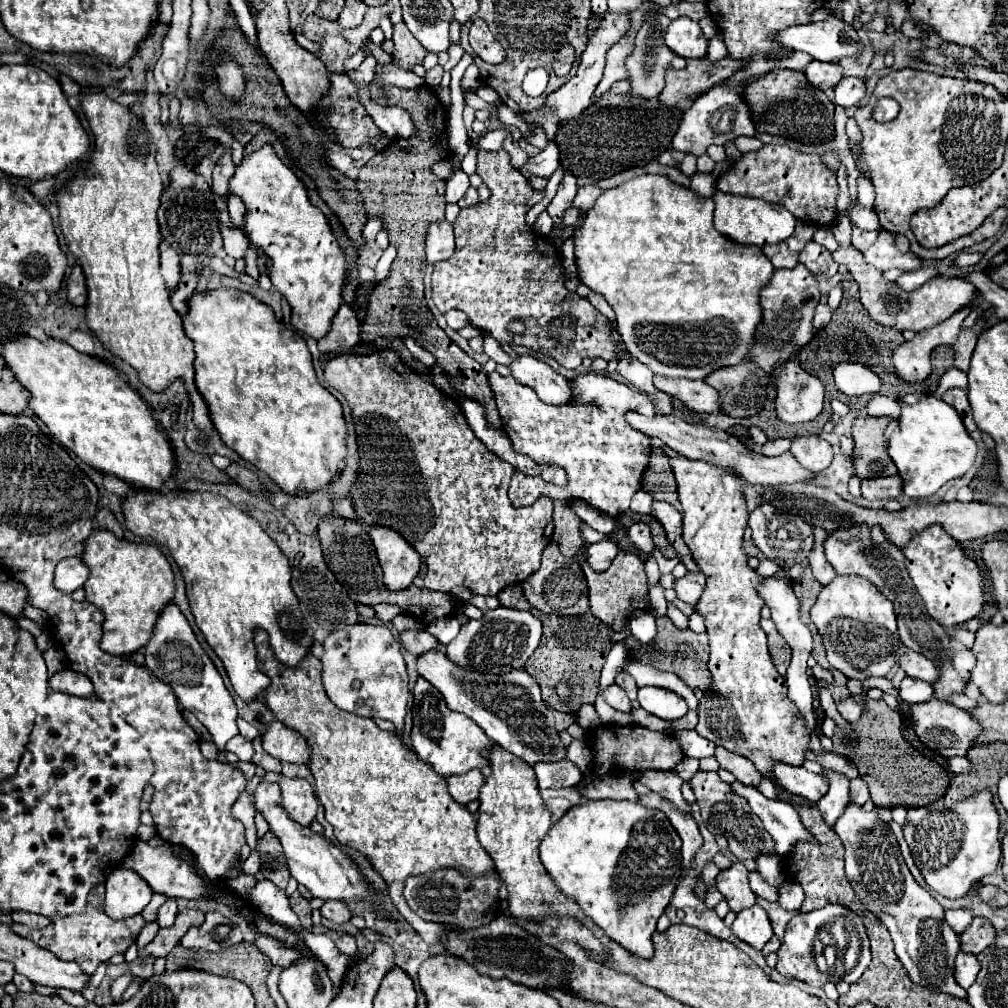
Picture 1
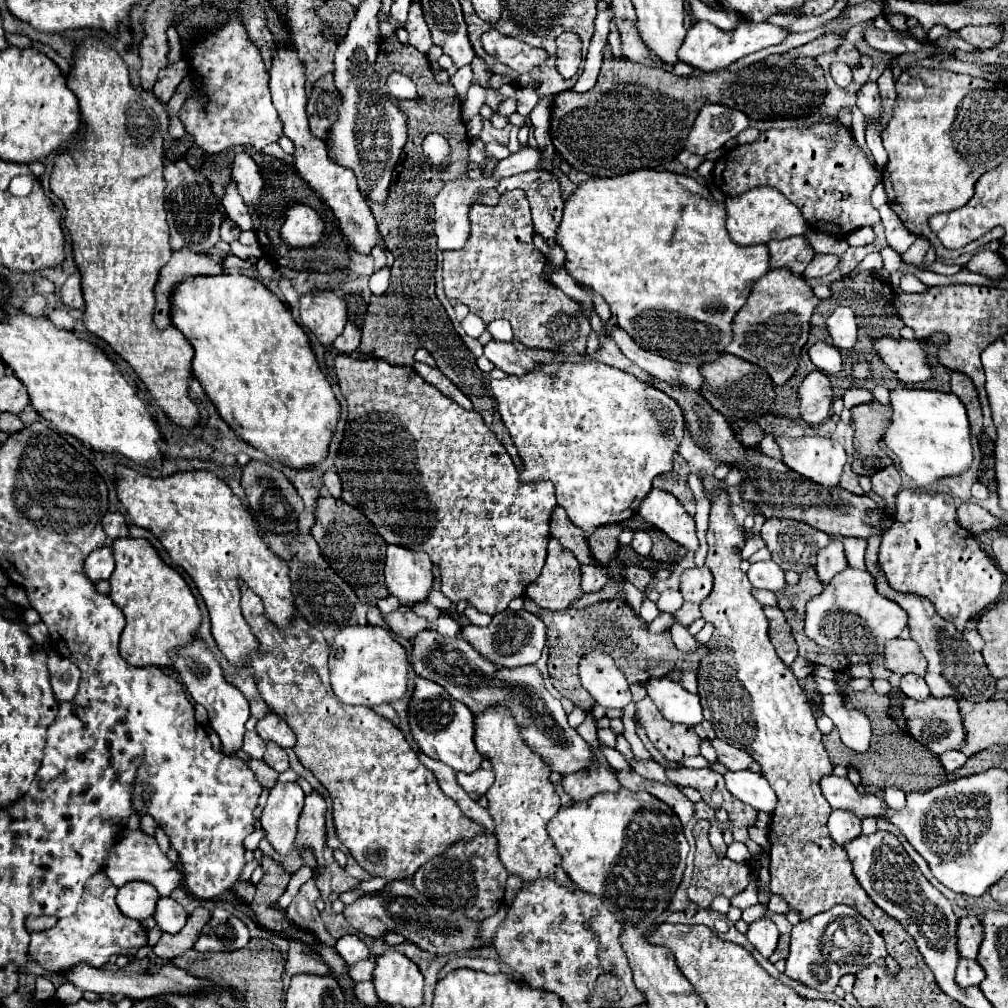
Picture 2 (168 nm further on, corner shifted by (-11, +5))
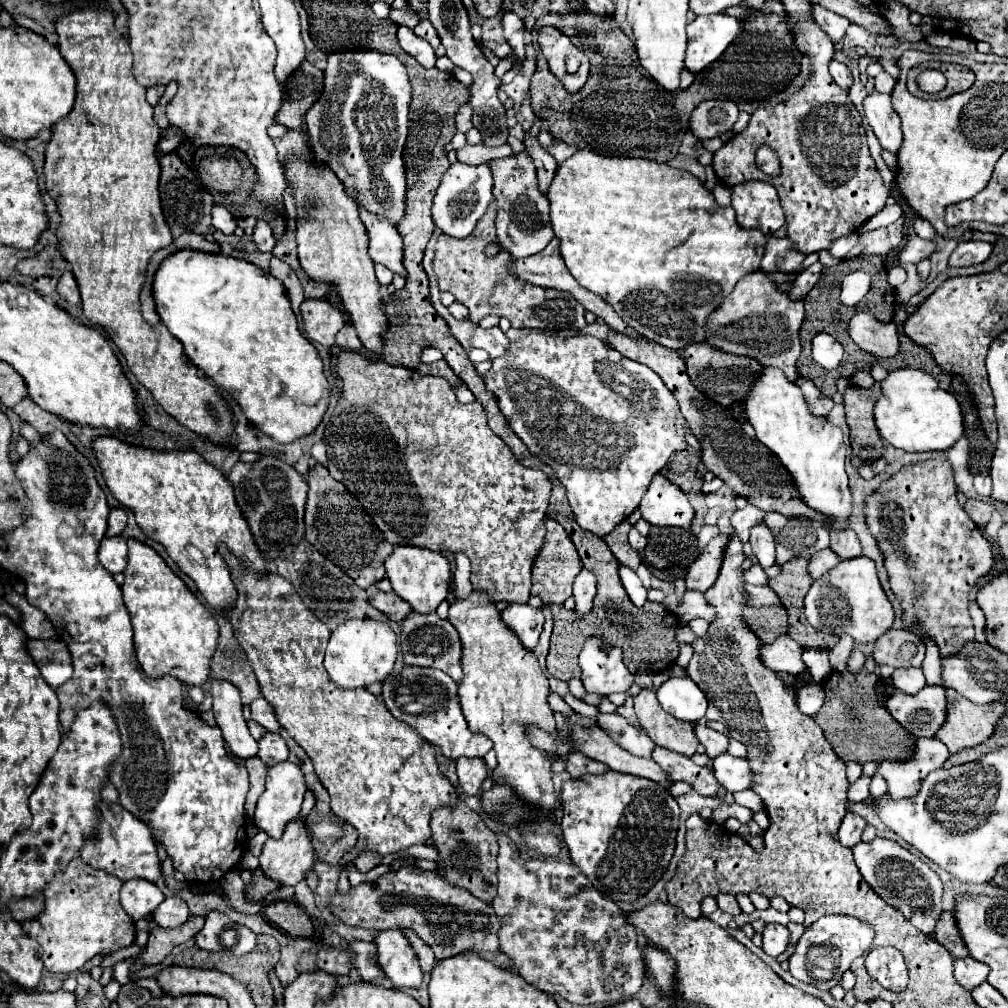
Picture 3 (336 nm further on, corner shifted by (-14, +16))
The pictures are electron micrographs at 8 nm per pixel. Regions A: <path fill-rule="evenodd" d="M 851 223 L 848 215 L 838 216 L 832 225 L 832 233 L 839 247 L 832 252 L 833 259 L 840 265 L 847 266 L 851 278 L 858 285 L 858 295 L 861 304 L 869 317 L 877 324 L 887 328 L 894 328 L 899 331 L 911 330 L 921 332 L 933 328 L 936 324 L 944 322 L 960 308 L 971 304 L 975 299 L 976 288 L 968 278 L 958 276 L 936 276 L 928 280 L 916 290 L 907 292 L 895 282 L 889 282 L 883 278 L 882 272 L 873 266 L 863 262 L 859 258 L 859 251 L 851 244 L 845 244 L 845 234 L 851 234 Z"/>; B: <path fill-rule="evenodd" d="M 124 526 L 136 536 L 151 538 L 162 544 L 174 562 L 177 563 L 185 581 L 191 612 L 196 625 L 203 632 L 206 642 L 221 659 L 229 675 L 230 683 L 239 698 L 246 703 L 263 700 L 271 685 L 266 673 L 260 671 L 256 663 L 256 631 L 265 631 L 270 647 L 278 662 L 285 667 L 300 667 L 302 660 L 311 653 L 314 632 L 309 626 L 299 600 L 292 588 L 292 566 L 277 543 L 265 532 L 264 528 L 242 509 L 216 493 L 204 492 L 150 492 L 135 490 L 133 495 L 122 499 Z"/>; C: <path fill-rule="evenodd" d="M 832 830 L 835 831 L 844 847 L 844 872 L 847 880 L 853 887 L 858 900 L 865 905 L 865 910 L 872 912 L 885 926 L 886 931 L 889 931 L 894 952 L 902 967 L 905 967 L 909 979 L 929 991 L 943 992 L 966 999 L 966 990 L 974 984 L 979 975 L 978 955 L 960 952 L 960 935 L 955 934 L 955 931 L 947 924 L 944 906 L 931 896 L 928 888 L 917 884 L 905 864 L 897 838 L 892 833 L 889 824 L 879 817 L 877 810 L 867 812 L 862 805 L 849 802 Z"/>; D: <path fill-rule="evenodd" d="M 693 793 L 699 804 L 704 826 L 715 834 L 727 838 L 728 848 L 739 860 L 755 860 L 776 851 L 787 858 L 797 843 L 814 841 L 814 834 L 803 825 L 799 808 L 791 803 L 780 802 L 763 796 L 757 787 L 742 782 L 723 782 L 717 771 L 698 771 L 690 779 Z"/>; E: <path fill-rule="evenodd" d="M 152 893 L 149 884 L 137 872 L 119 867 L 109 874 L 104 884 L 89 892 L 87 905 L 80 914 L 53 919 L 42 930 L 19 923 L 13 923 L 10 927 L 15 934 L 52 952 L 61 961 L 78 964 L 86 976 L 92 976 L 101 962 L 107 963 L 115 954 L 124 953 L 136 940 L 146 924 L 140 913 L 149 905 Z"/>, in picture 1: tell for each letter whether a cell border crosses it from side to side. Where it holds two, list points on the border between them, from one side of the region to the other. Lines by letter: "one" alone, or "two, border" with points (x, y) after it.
A: one
B: one
C: two, border (959, 950), (954, 959), (953, 976), (965, 990)
D: two, border (731, 784), (732, 789), (748, 803), (760, 819), (776, 850)
E: two, border (104, 884), (103, 909), (110, 917), (122, 919), (136, 913), (139, 914)

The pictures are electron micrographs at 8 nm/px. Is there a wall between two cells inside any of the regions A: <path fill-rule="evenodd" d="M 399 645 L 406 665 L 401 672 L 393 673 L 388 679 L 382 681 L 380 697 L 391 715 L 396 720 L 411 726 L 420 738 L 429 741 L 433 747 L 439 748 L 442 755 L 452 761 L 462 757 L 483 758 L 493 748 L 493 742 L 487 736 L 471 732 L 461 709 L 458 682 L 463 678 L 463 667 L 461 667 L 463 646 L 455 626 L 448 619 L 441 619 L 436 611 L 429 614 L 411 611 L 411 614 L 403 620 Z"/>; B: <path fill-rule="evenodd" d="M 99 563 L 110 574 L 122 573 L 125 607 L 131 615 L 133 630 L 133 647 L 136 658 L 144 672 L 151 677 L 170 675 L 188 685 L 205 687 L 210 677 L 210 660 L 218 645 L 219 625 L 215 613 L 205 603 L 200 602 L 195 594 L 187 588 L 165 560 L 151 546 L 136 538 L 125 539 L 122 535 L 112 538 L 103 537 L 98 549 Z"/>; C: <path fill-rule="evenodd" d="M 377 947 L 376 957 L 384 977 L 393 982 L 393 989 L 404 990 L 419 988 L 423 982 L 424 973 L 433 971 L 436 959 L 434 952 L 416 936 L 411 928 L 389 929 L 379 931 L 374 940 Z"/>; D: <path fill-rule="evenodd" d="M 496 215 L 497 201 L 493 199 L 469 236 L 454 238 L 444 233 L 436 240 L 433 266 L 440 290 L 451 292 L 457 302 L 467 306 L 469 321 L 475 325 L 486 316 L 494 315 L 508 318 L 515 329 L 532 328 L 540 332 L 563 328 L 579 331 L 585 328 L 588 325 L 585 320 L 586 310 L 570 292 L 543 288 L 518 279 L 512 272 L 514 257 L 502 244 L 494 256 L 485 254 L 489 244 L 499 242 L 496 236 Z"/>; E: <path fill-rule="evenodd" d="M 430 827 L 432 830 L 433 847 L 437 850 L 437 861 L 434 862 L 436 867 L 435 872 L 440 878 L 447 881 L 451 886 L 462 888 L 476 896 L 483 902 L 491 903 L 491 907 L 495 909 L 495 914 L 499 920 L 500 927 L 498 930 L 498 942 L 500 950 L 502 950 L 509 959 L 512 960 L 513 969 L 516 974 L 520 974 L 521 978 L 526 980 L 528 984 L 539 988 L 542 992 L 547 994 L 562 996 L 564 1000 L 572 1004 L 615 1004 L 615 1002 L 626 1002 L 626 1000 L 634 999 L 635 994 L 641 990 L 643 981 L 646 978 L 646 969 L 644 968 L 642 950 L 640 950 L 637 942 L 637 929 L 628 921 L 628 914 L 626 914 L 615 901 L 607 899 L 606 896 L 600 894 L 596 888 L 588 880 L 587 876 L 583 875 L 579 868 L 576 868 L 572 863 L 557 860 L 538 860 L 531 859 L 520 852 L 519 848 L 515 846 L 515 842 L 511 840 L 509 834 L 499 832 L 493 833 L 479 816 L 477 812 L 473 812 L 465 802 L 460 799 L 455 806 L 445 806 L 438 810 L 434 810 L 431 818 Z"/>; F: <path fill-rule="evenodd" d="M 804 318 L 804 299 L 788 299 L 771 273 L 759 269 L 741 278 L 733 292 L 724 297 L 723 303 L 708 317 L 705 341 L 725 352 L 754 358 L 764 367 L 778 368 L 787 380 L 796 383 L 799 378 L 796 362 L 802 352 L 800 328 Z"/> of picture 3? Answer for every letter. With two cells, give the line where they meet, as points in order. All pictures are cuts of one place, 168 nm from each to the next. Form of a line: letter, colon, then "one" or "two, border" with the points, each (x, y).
A: two, border (405, 665), (419, 665), (441, 669), (457, 683)
B: two, border (126, 539), (127, 558), (122, 573)
C: two, border (402, 929), (401, 932), (416, 954), (419, 965), (424, 972)
D: one
E: two, border (496, 834), (497, 890), (491, 902)
F: one

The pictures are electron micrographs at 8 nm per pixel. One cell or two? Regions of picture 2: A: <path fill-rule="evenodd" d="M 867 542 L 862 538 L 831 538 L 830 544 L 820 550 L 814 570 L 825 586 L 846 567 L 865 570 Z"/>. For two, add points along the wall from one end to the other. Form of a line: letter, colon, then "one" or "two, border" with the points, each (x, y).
A: two, border (840, 537), (844, 556), (849, 566)

